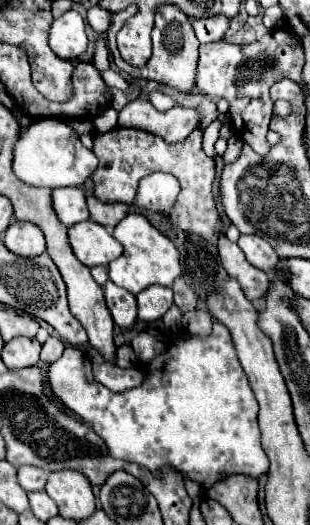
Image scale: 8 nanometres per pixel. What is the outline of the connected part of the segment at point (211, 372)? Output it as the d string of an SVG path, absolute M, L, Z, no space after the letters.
M214 322L214 328L208 336L176 332L174 342L146 364L144 380L136 388L124 392L108 390L94 378L92 364L84 350L74 346L68 346L64 354L48 366L48 384L54 398L58 398L60 404L72 414L88 422L90 428L104 440L110 456L134 462L150 470L154 476L160 476L164 466L172 466L184 478L190 478L192 482L200 484L202 490L208 490L218 480L232 474L244 474L258 480L268 472L256 420L258 402L236 356L232 336L220 322Z

